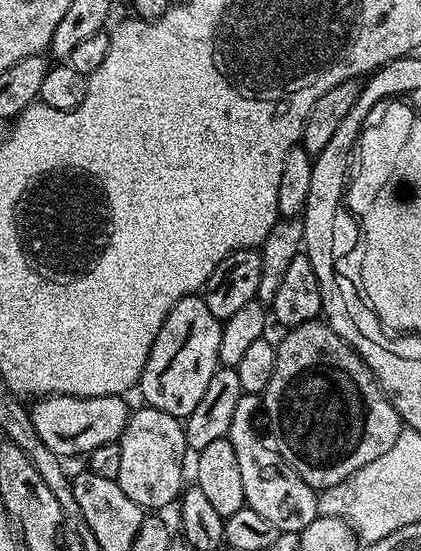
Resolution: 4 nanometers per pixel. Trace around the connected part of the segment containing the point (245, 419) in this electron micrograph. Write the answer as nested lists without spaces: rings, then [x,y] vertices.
[[[243,395],[238,398],[238,407],[234,410],[234,418],[230,422],[230,430],[226,439],[234,446],[234,454],[238,454],[238,467],[242,473],[242,490],[244,491],[244,502],[247,507],[255,510],[262,518],[266,518],[282,532],[298,532],[306,530],[310,522],[314,522],[320,515],[318,510],[317,489],[311,488],[300,477],[287,462],[280,457],[279,451],[275,447],[266,445],[260,441],[260,436],[256,433],[256,428],[252,423],[256,420],[256,411],[259,413],[262,408],[262,400],[259,395]]]

